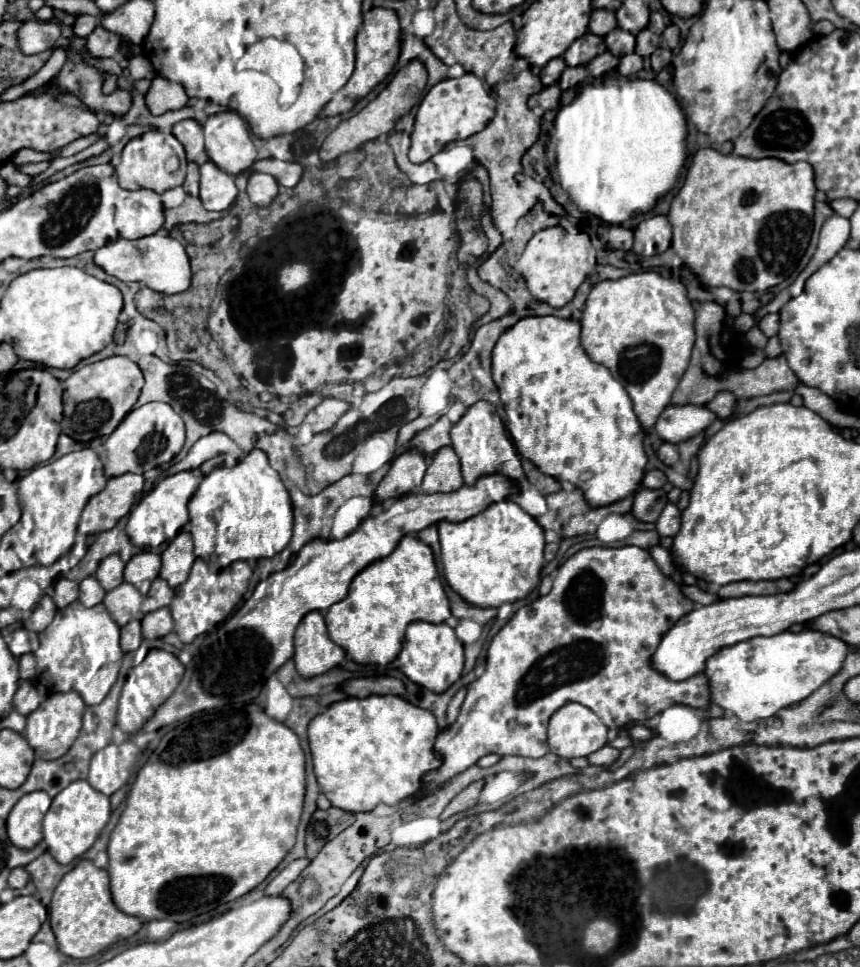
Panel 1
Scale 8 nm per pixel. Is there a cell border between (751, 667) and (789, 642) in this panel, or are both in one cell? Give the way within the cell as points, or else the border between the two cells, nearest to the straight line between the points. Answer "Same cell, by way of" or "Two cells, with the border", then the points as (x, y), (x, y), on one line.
Same cell, by way of (770, 655)

